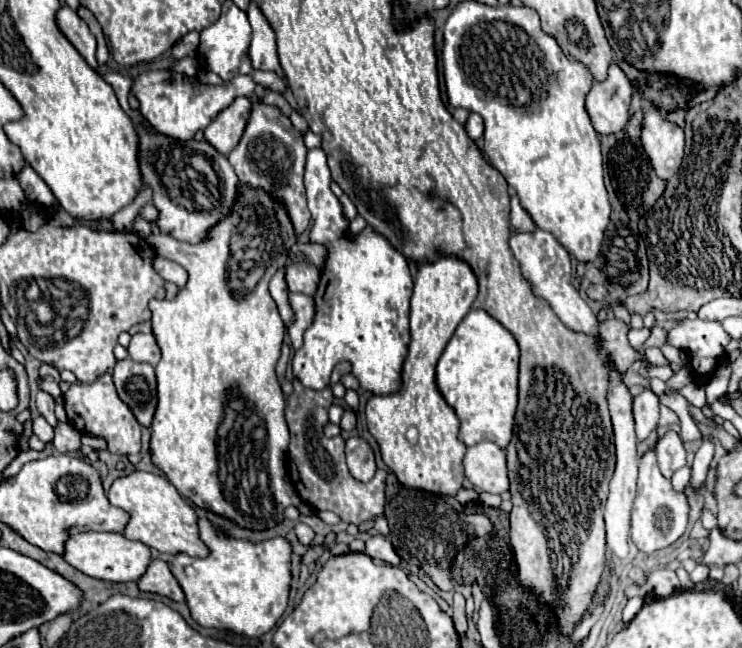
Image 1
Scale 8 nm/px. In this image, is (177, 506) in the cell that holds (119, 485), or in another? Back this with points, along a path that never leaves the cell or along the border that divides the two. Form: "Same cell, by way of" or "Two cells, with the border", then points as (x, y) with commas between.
Same cell, by way of (148, 496)

